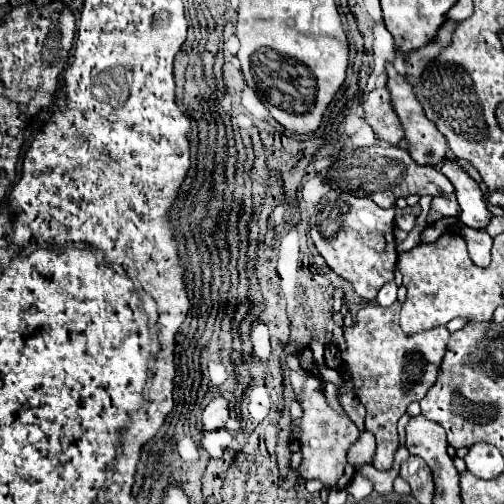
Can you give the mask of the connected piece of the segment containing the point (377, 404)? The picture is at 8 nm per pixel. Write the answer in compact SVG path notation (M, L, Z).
M397 301L391 307L367 305L359 309L355 325L343 329L345 351L343 367L353 377L355 395L367 409L365 427L377 439L377 453L373 467L389 471L395 451L399 449L397 421L413 401L421 401L425 393L435 385L441 359L449 341L447 327L435 327L425 333L405 335L399 327L402 304Z

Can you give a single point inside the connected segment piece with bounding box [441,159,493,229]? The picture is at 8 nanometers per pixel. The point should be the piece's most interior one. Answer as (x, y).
(474, 212)

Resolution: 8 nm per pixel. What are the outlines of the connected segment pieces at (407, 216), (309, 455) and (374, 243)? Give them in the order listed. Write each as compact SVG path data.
M401 213L401 215L397 215L395 217L395 223L397 223L397 227L399 229L403 229L403 231L411 231L413 227L415 227L415 223L417 223L417 217L415 215L411 215L411 213Z
M309 377L305 381L301 395L301 407L303 407L303 417L299 425L299 435L297 439L301 441L301 453L303 453L303 463L299 467L299 477L303 479L321 479L325 487L331 489L345 489L349 481L355 475L355 467L347 463L347 451L349 447L359 439L359 429L347 415L335 413L325 397L323 397L323 383L315 377Z
M331 189L317 205L311 217L311 239L327 265L343 279L351 281L357 295L375 299L381 285L395 279L397 249L393 237L395 209L383 209L369 197L357 197L349 191Z

